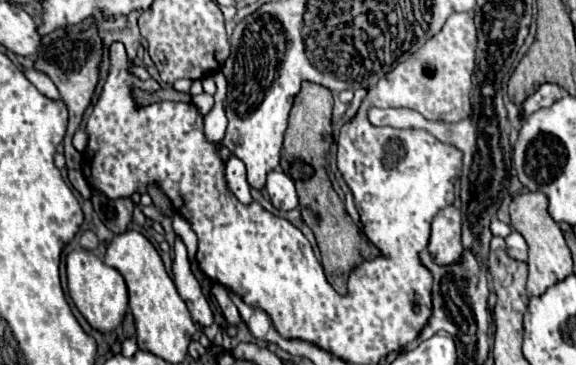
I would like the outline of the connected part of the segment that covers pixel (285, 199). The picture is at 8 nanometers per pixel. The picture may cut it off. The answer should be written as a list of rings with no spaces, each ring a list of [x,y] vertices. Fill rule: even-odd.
[[[272,170],[268,174],[266,190],[268,190],[268,196],[270,196],[272,204],[278,210],[294,210],[294,208],[298,208],[298,196],[296,196],[296,190],[294,190],[294,182],[286,172]]]

